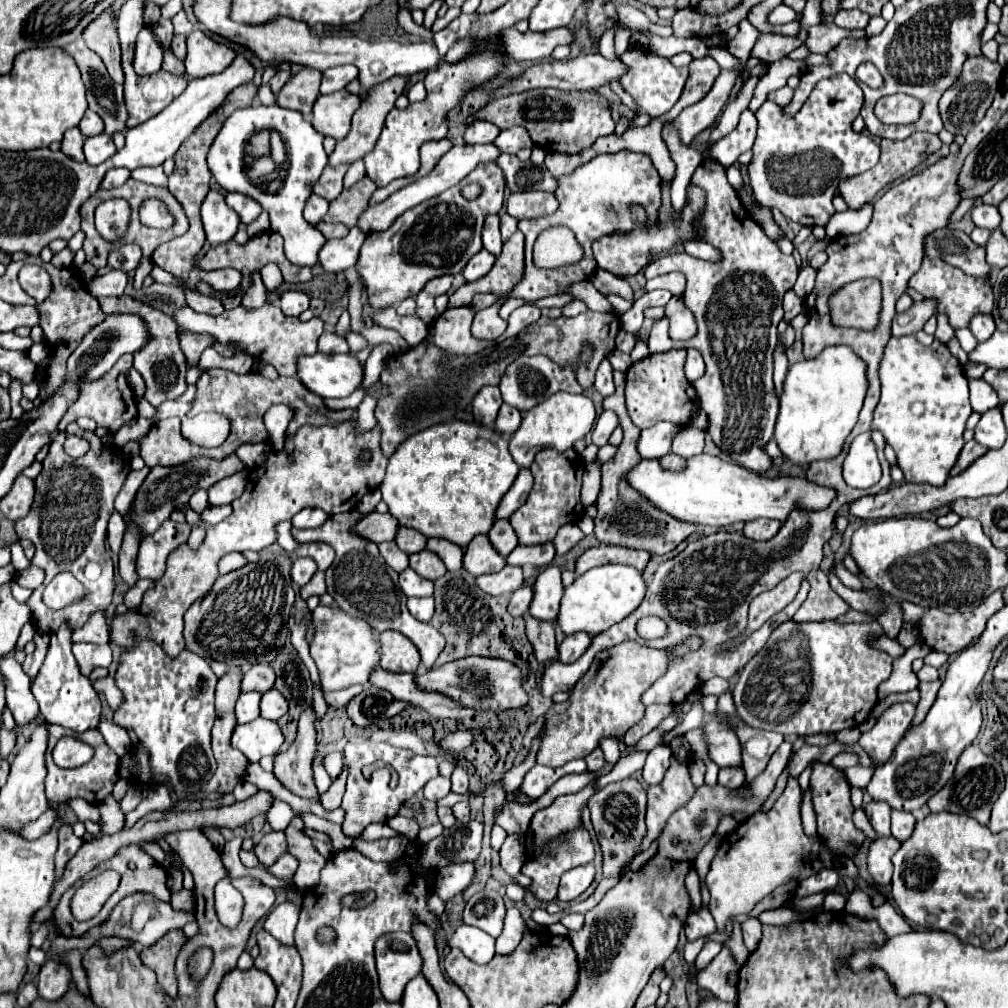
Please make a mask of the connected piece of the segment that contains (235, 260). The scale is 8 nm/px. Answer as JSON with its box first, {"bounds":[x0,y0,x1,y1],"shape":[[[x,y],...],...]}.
{"bounds":[198,232,312,310],"shape":[[[264,232],[264,234],[260,234],[260,236],[250,238],[248,244],[244,244],[244,246],[236,244],[234,240],[230,240],[230,242],[226,242],[226,244],[220,244],[220,246],[214,246],[214,248],[210,248],[208,254],[200,260],[200,268],[204,268],[204,270],[216,270],[216,268],[236,268],[236,270],[240,270],[242,276],[244,276],[244,282],[242,282],[240,290],[228,292],[228,294],[216,294],[214,290],[210,290],[210,286],[204,286],[204,284],[202,284],[198,292],[200,292],[200,294],[206,294],[206,296],[216,296],[216,298],[220,298],[220,300],[224,302],[224,306],[230,310],[232,306],[238,306],[238,304],[240,304],[240,300],[242,300],[242,290],[246,290],[250,274],[252,274],[254,270],[260,270],[260,268],[262,268],[264,264],[268,264],[268,262],[274,262],[274,264],[280,268],[280,272],[282,272],[282,276],[284,276],[286,282],[308,282],[308,280],[312,280],[312,270],[302,268],[302,266],[294,266],[294,264],[288,262],[288,258],[284,256],[284,248],[282,248],[282,238],[280,238],[280,234],[278,234],[278,232]]]}

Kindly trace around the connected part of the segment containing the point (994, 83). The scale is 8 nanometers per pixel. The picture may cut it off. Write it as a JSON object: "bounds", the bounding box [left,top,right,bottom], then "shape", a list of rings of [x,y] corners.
{"bounds":[940,56,1004,136],"shape":[[[984,56],[968,58],[968,62],[964,62],[964,70],[962,70],[960,78],[952,84],[952,88],[948,88],[944,92],[944,96],[940,100],[940,114],[942,114],[944,128],[950,130],[952,134],[966,136],[972,130],[972,126],[976,126],[984,118],[986,110],[992,106],[1002,72],[1004,72],[1004,68],[998,62],[992,62]]]}

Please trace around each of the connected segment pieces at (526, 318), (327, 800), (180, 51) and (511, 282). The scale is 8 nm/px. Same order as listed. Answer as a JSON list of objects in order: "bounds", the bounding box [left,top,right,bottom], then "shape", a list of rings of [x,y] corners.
[{"bounds":[498,304,540,342],"shape":[[[524,304],[524,306],[516,308],[516,310],[510,314],[510,318],[508,318],[508,332],[504,332],[504,334],[498,338],[498,342],[520,334],[524,328],[528,328],[530,324],[534,324],[538,318],[540,318],[540,310],[538,310],[536,306],[532,306],[532,304]]]},{"bounds":[320,764,348,810],"shape":[[[344,764],[340,776],[332,782],[332,786],[320,796],[320,802],[326,810],[334,810],[340,806],[340,800],[342,800],[342,794],[344,794],[344,786],[346,786],[346,778],[348,778],[348,766]]]},{"bounds":[172,34,186,58],"shape":[[[176,34],[176,36],[174,36],[174,40],[172,40],[172,52],[174,52],[178,58],[184,58],[184,56],[186,56],[186,40],[186,34]]]},{"bounds":[450,230,524,306],"shape":[[[518,230],[508,242],[504,242],[502,254],[496,258],[492,270],[476,280],[462,284],[454,294],[450,294],[450,306],[466,306],[472,302],[474,294],[496,294],[508,296],[514,286],[524,278],[524,234]]]}]

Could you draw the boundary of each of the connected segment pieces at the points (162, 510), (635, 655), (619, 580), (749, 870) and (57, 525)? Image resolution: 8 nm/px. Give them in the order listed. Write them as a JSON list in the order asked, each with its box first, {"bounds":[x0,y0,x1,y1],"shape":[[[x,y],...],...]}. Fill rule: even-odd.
[{"bounds":[124,454,246,536],"shape":[[[230,454],[222,460],[214,460],[214,458],[208,458],[208,456],[198,456],[198,458],[192,458],[190,462],[178,464],[178,466],[156,466],[156,468],[150,470],[148,478],[144,480],[144,486],[140,488],[140,494],[136,496],[132,514],[124,520],[128,524],[130,522],[138,524],[144,530],[144,536],[148,536],[148,534],[158,530],[158,526],[166,520],[166,516],[170,516],[170,512],[174,512],[174,504],[186,504],[196,490],[210,488],[218,480],[222,480],[226,476],[232,476],[236,472],[242,472],[244,468],[246,468],[246,464],[236,454]]]},{"bounds":[536,642,668,772],"shape":[[[620,642],[608,650],[606,662],[590,676],[590,672],[580,678],[574,686],[572,696],[562,704],[552,704],[546,714],[544,726],[540,730],[540,748],[536,752],[536,762],[544,766],[564,766],[570,760],[584,758],[590,772],[604,766],[604,754],[598,748],[600,740],[616,738],[622,740],[628,728],[644,718],[642,694],[652,686],[656,678],[668,668],[668,654],[656,648],[640,646],[638,642]]]},{"bounds":[558,564,646,638],"shape":[[[606,564],[588,570],[582,576],[576,576],[574,584],[566,588],[558,622],[564,630],[564,634],[576,634],[586,632],[588,636],[596,638],[604,630],[608,630],[612,624],[624,620],[628,614],[632,614],[640,602],[646,596],[646,582],[642,578],[642,572],[632,566],[622,564]]]},{"bounds":[706,778,828,932],"shape":[[[790,778],[786,790],[770,812],[750,816],[732,834],[722,838],[706,876],[706,884],[710,888],[708,910],[718,924],[718,932],[724,930],[730,916],[748,914],[774,888],[794,878],[802,880],[810,850],[818,854],[828,850],[824,840],[812,840],[804,834],[800,820],[800,802],[802,792],[798,780]],[[814,846],[818,846],[818,850],[814,850]]]},{"bounds":[14,422,130,632],"shape":[[[70,422],[66,428],[68,434],[84,436],[90,442],[90,452],[82,458],[70,458],[64,454],[62,442],[64,434],[56,434],[50,444],[50,454],[42,462],[42,472],[34,478],[36,496],[30,508],[30,514],[14,524],[18,538],[30,538],[36,546],[32,566],[46,570],[46,582],[50,582],[58,572],[72,572],[74,578],[86,588],[82,600],[70,604],[62,610],[52,610],[42,602],[42,592],[46,586],[40,586],[32,592],[26,602],[32,610],[32,620],[38,632],[52,632],[64,618],[70,620],[72,628],[80,628],[92,612],[106,610],[112,602],[114,592],[114,566],[112,558],[106,552],[106,524],[114,512],[114,498],[122,490],[126,476],[130,474],[130,462],[124,456],[102,456],[102,440],[88,430],[82,430],[76,422]]]}]

